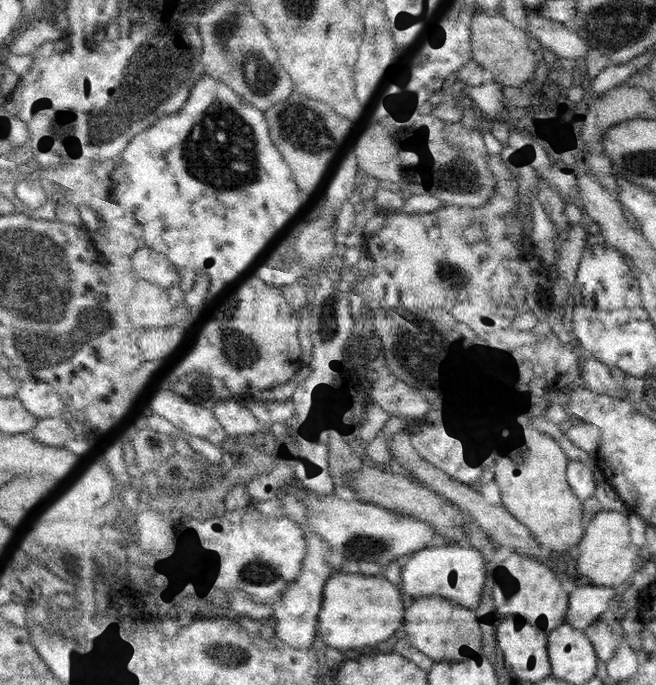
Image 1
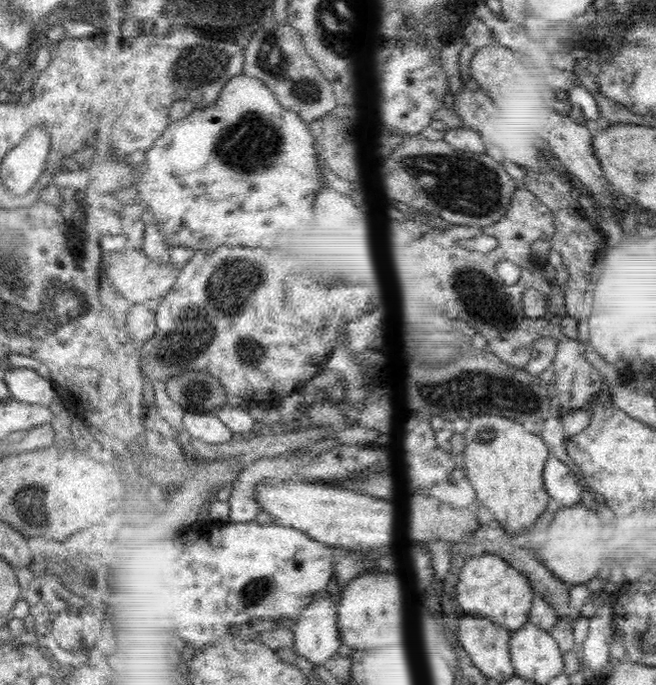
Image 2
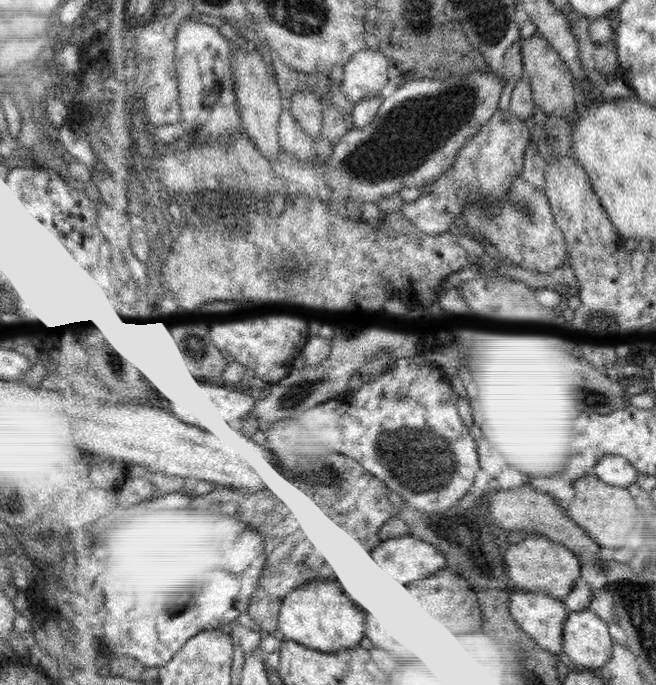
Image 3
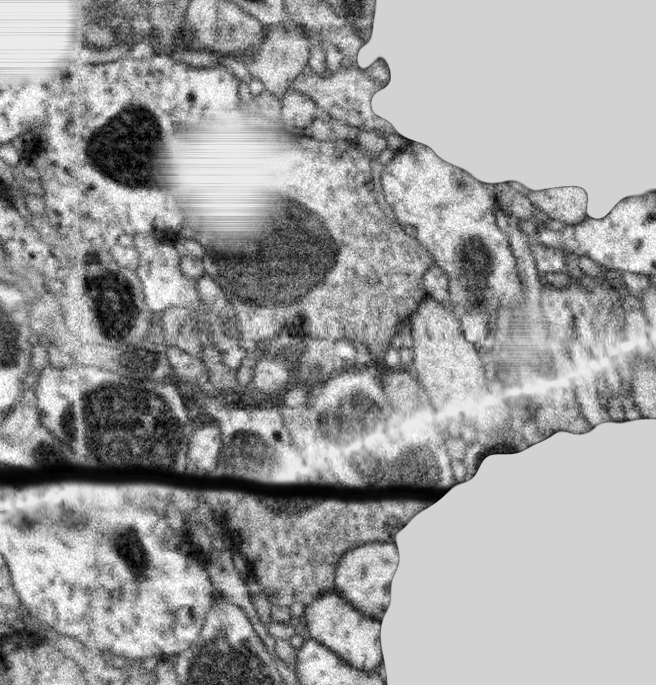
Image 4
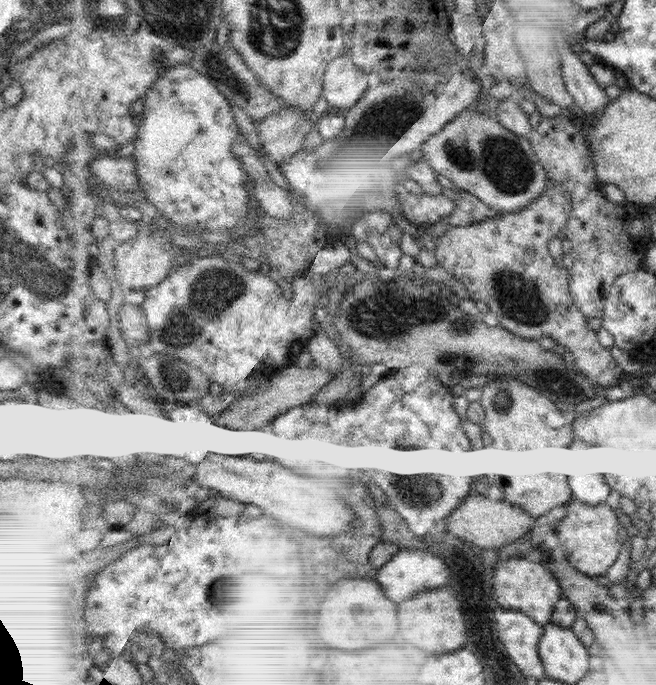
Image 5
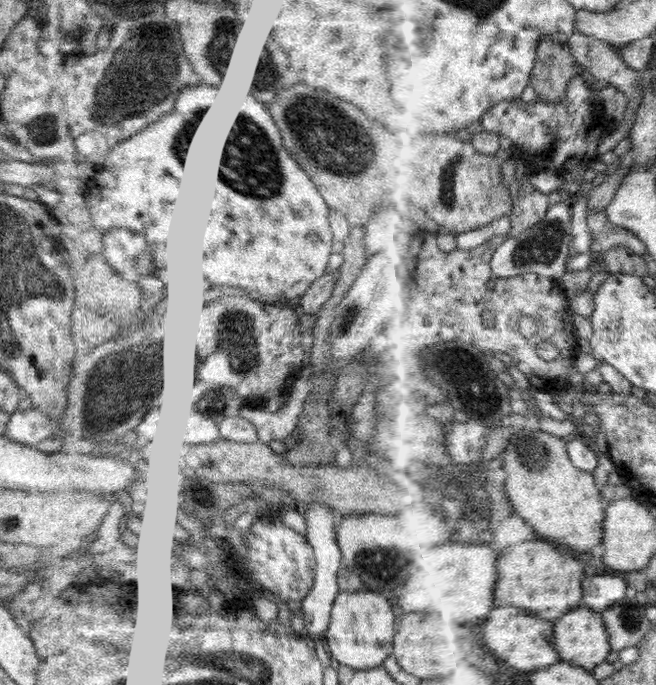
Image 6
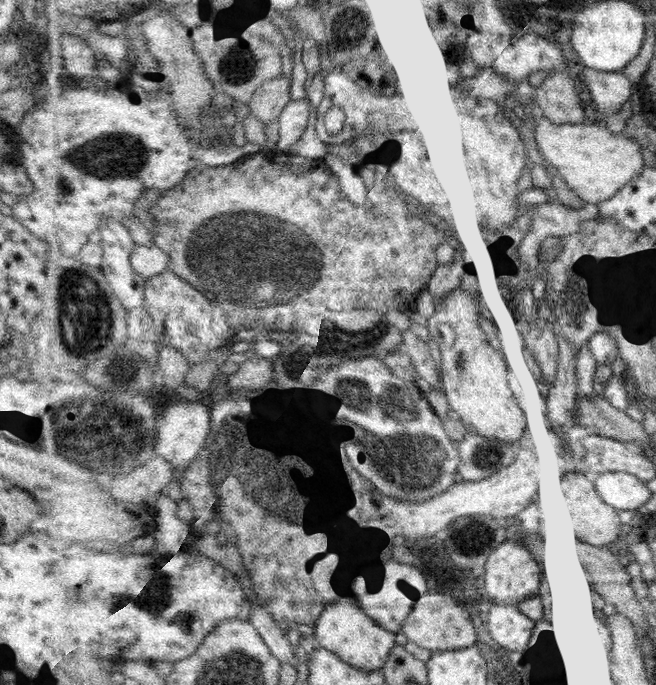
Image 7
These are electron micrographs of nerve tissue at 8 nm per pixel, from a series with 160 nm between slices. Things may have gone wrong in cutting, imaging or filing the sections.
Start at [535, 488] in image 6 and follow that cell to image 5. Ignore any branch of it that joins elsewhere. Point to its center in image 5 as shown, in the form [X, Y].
[532, 438]

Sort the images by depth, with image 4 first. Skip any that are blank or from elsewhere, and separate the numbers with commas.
4, 7, 3, 5, 2, 1, 6

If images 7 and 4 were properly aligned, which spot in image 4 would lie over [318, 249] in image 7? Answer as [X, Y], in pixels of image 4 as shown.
[333, 241]

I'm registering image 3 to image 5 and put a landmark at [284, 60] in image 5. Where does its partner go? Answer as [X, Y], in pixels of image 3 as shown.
[315, 38]

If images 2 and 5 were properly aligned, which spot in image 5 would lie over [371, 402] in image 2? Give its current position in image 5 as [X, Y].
[348, 378]

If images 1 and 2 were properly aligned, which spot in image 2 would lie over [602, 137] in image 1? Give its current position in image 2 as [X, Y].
[612, 148]

